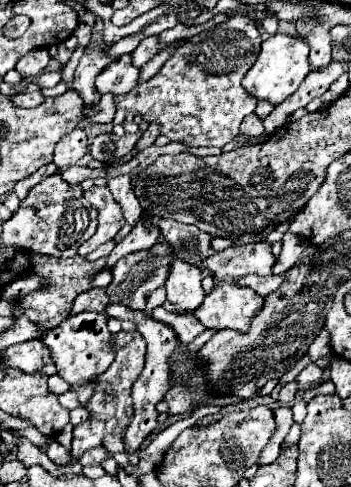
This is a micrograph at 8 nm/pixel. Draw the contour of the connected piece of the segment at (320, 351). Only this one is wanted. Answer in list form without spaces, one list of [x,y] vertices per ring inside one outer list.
[[[323,328],[319,335],[309,345],[308,354],[312,362],[326,356],[330,351],[330,336],[329,333]]]

